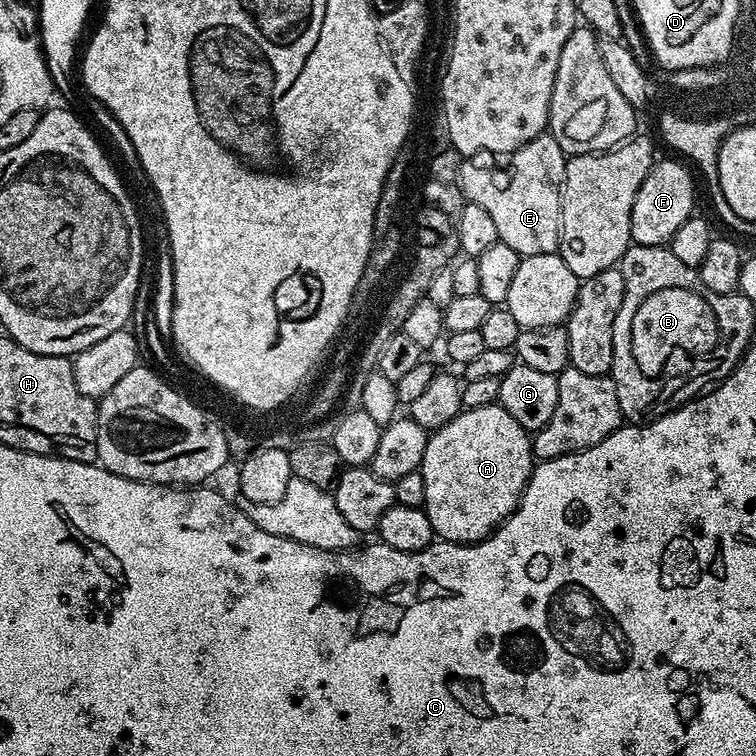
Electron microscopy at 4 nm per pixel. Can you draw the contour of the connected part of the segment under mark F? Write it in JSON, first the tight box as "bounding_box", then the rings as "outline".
{"bounding_box":[630,159,696,248],"outline":[[[657,159],[652,165],[650,174],[642,182],[638,194],[634,198],[634,206],[630,214],[630,234],[632,235],[632,244],[641,244],[642,246],[654,246],[655,248],[667,245],[672,236],[679,227],[688,219],[694,216],[694,207],[696,204],[696,188],[692,185],[692,176],[676,160]]]}

